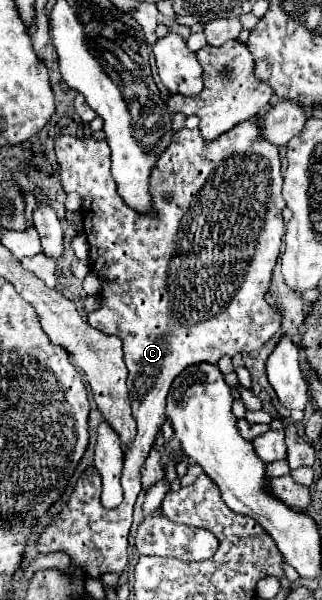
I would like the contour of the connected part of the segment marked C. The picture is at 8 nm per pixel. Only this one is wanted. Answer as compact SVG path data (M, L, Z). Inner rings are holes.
M251 120L251 122L241 122L239 126L235 126L235 130L229 130L227 134L221 134L219 138L215 138L215 142L207 142L201 134L199 134L199 130L195 128L195 130L187 130L187 128L183 128L183 130L179 130L179 132L175 132L173 134L173 138L171 138L171 144L169 144L169 148L159 156L159 160L157 160L157 164L155 164L155 168L151 170L151 182L149 182L149 192L151 192L151 208L155 208L157 210L157 214L139 214L137 210L133 210L133 208L129 208L125 202L123 202L123 198L117 194L117 184L115 184L115 180L113 180L113 176L111 176L111 152L109 152L109 146L107 146L107 140L93 140L93 138L77 138L77 136L69 136L69 134L65 134L65 136L59 136L57 140L55 140L55 156L57 156L57 174L59 174L59 182L61 182L61 186L63 186L63 190L65 192L75 192L75 194L79 194L81 198L83 198L83 206L81 206L81 216L83 216L83 230L85 230L85 236L87 236L87 242L89 242L89 270L93 272L93 274L97 274L99 278L103 278L103 286L101 286L101 292L99 292L99 298L101 298L101 306L95 310L95 312L89 312L87 314L87 322L89 322L89 326L93 326L93 328L97 328L99 332L103 332L103 334L109 334L109 336L119 336L121 340L123 340L123 352L125 352L125 364L127 364L127 368L129 368L129 378L127 378L127 386L129 386L129 398L131 398L131 408L133 408L133 418L137 420L137 436L135 436L135 440L133 440L133 444L129 446L129 450L125 452L125 466L123 466L123 476L121 476L121 486L123 486L123 492L125 492L125 498L123 498L123 502L117 506L117 508L113 508L113 510L105 510L103 506L101 506L101 502L99 502L99 494L101 494L101 478L99 478L99 474L97 474L97 470L95 468L87 468L87 472L85 472L85 478L83 480L79 480L77 482L77 486L75 486L75 492L69 496L69 502L67 502L67 506L61 510L61 514L59 514L59 518L51 524L51 526L47 526L47 530L45 530L45 534L41 534L41 538L39 538L39 552L41 554L49 554L49 552L59 552L59 550L63 550L63 552L67 552L69 556L71 556L71 568L69 568L69 572L75 568L75 566L81 566L83 570L85 570L85 574L89 574L89 576L101 576L101 574L105 574L105 572L117 572L117 574L121 574L123 572L123 568L125 568L125 564L128 562L128 536L129 536L129 528L131 528L131 516L133 516L133 504L135 504L135 500L137 500L137 494L141 492L141 482L139 482L139 478L141 478L141 466L145 464L145 458L149 456L149 452L151 452L151 446L153 446L153 442L155 442L155 436L159 434L159 430L161 430L161 426L163 426L163 422L165 422L165 398L167 398L167 392L169 392L169 388L171 388L171 382L187 368L187 366L191 366L191 364L201 364L201 362L209 362L209 364L217 364L219 362L219 358L223 358L223 356L235 356L235 354L247 354L247 352L253 352L253 350L257 350L257 348L261 348L279 328L281 328L281 314L275 310L275 308L271 308L269 304L267 304L267 300L265 300L265 296L267 296L267 292L269 292L269 282L271 282L271 272L273 272L273 268L275 268L275 260L277 260L277 256L279 256L279 252L281 252L281 246L283 246L283 232L285 232L285 228L283 228L283 218L281 218L281 210L285 208L285 200L283 200L283 196L281 196L281 184L283 184L283 176L281 176L281 162L279 162L279 152L277 152L277 146L271 146L267 140L263 140L263 138L259 138L259 130L257 130L257 126L255 126L255 122ZM165 194L171 194L171 200L169 202L165 202Z

